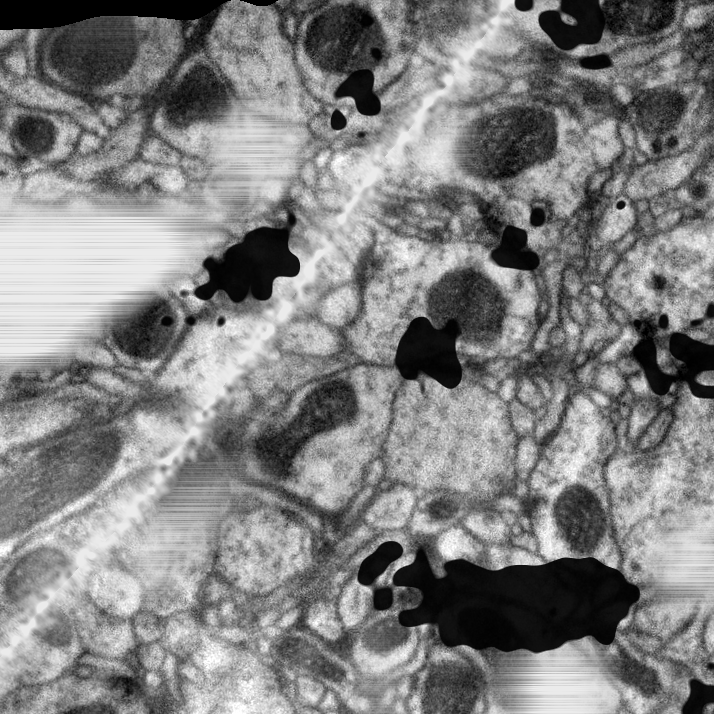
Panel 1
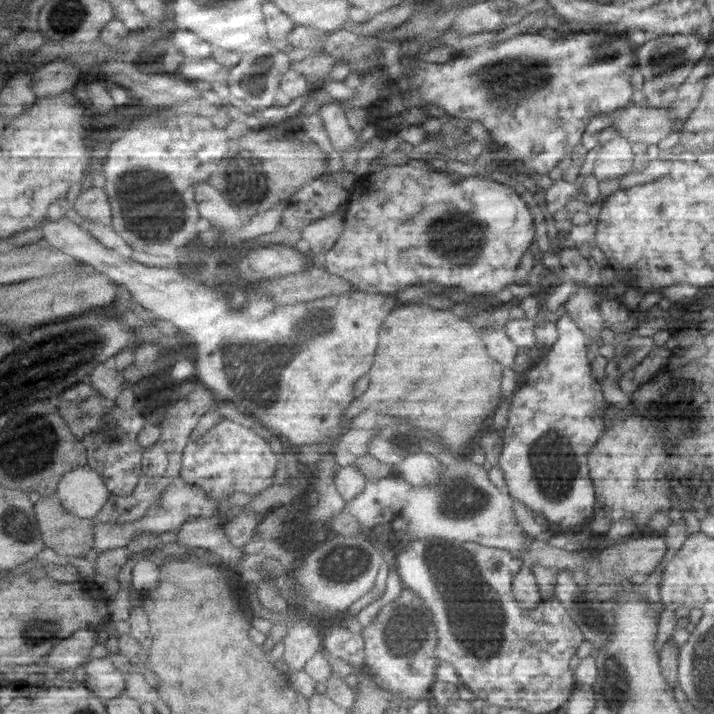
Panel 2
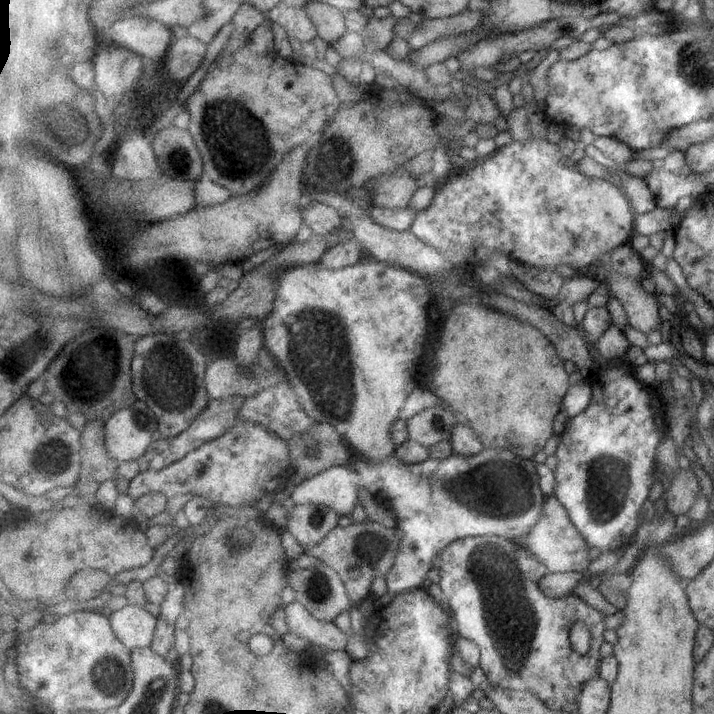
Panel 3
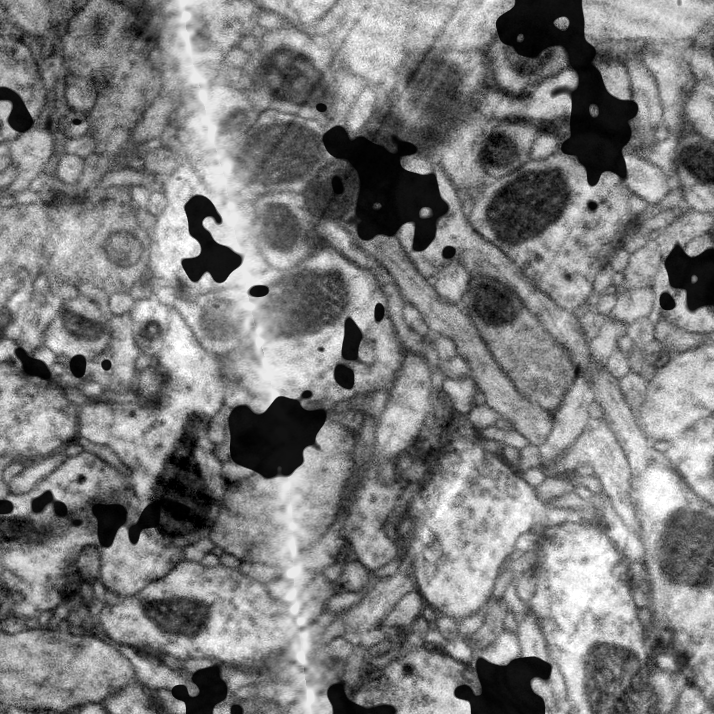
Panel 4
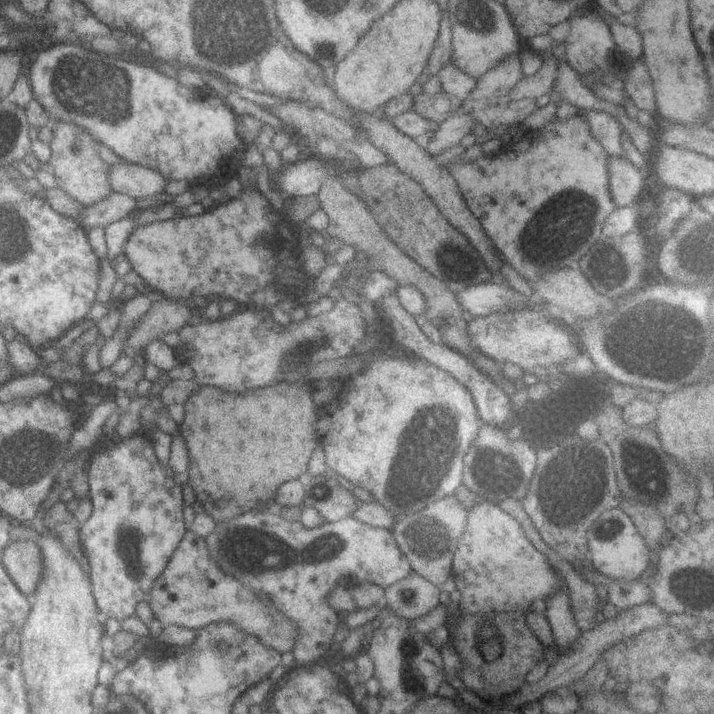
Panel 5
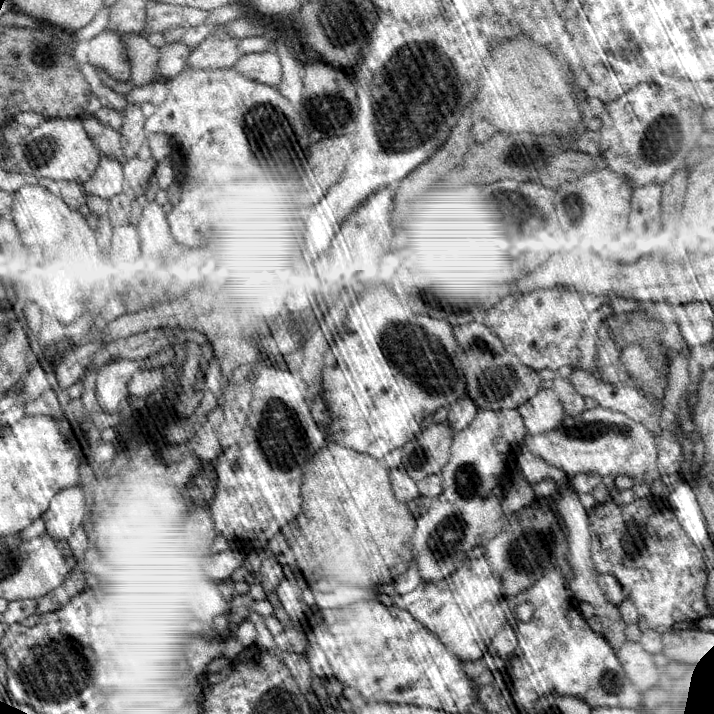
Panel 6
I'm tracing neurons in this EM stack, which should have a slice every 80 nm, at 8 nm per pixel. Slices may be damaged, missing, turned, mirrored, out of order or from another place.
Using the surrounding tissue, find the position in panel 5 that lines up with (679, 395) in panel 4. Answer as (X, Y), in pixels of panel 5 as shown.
(383, 61)

